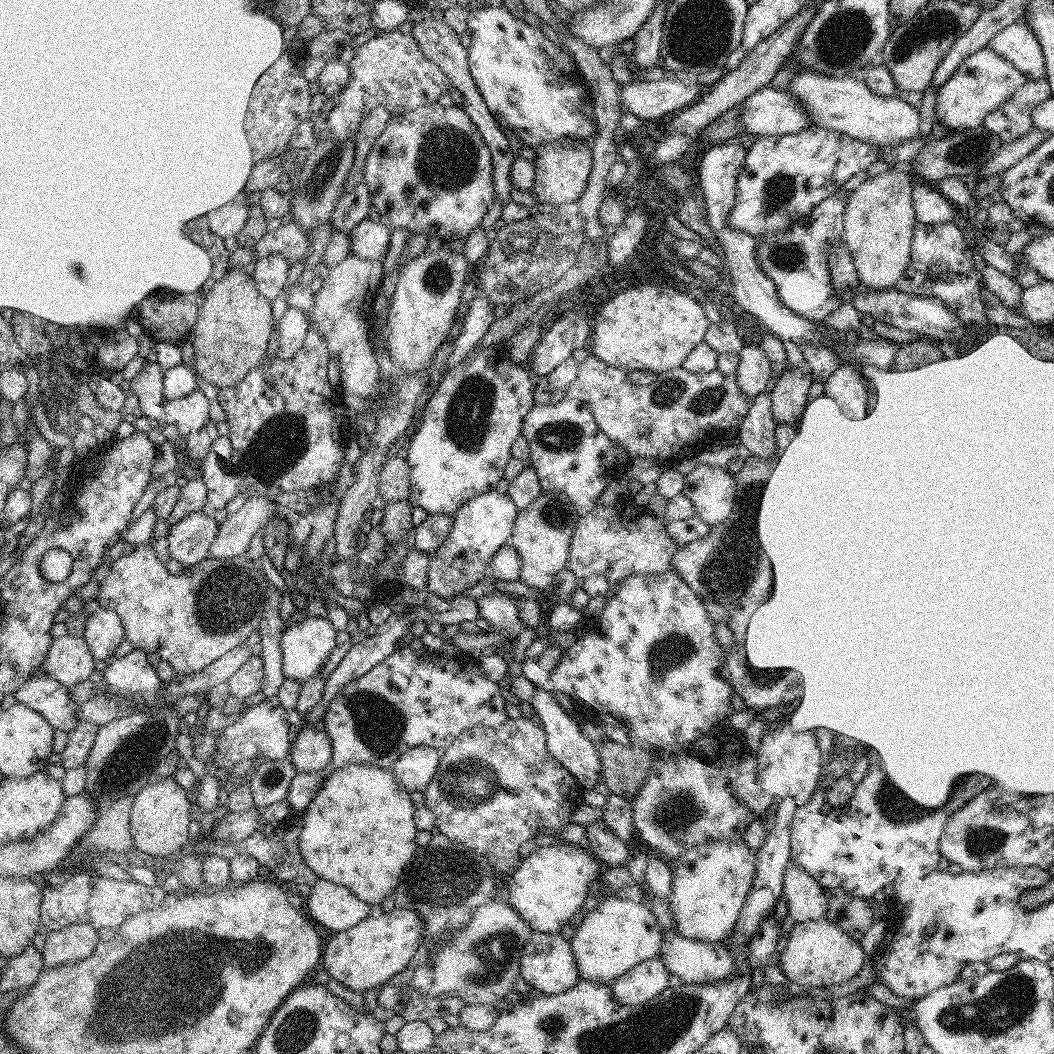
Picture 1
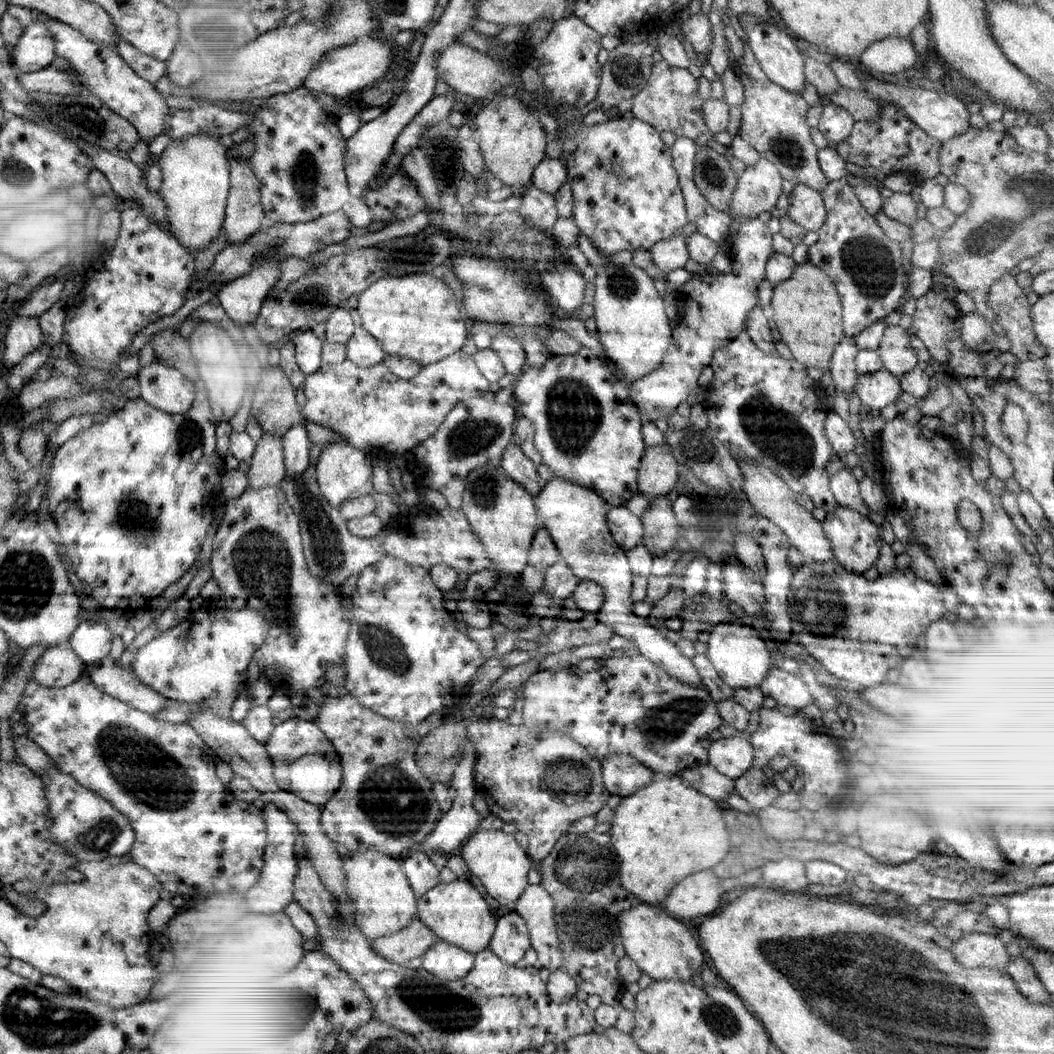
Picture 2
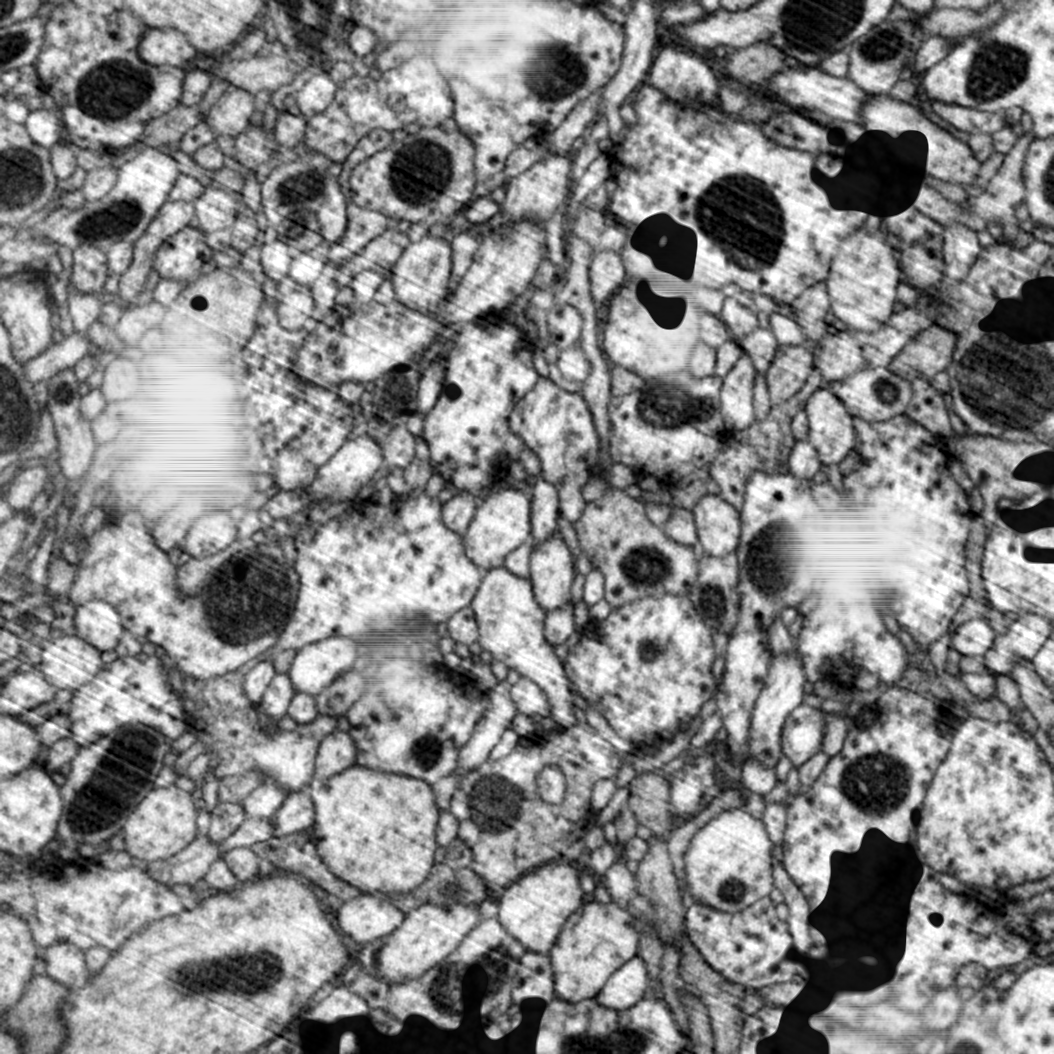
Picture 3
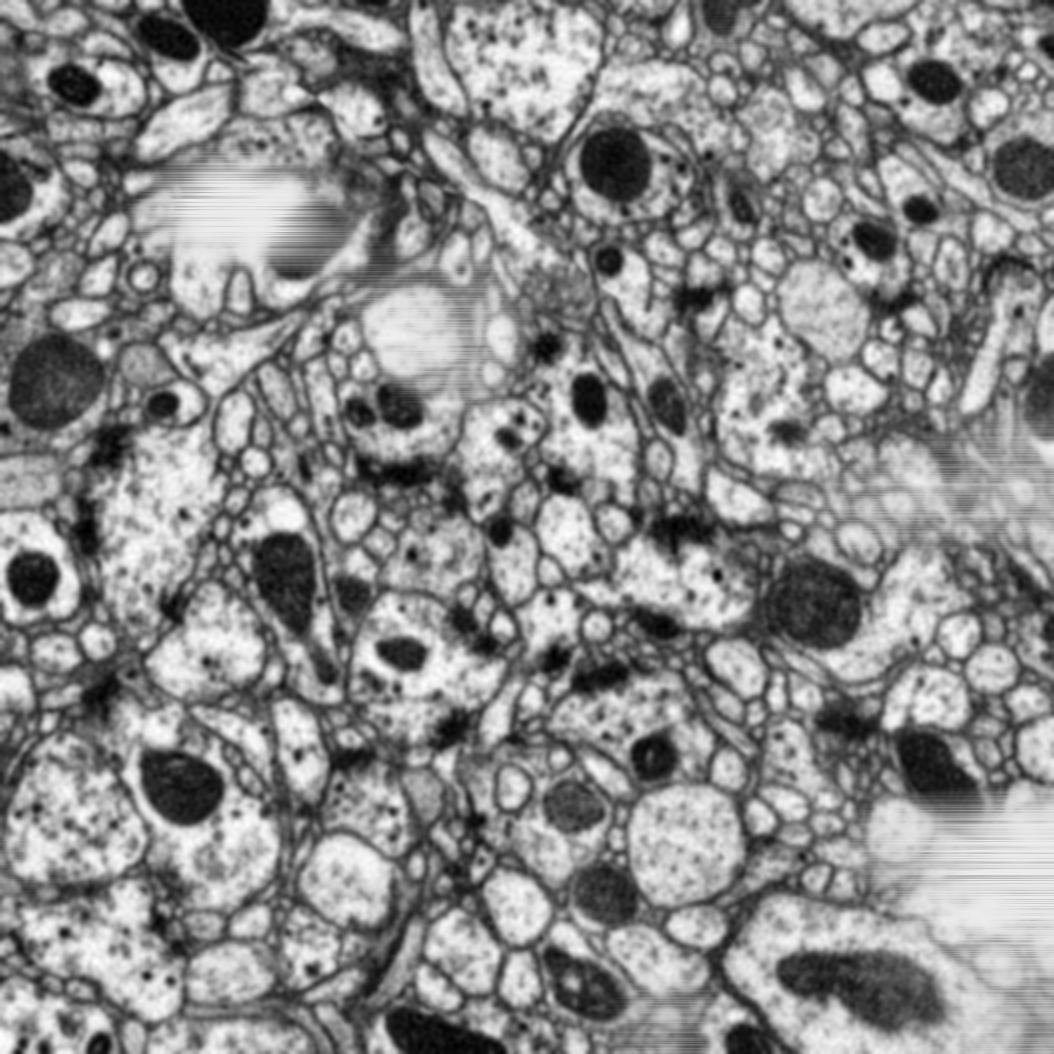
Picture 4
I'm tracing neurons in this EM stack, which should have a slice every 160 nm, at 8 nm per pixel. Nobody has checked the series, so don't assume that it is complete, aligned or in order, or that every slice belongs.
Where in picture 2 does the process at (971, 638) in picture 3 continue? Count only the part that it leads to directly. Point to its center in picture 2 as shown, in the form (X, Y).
(93, 642)

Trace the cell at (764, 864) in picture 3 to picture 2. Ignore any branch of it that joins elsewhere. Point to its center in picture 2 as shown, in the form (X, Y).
(384, 904)

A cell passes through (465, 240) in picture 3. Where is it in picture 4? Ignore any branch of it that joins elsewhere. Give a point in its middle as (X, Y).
(665, 399)

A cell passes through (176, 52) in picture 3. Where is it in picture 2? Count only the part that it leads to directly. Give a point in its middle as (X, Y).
(891, 56)

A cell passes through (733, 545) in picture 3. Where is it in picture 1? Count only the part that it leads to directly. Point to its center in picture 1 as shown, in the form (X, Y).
(710, 488)

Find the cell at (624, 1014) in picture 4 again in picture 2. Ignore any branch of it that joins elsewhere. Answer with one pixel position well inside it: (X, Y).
(536, 907)

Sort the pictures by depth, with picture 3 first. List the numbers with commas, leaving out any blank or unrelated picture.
3, 4, 1, 2

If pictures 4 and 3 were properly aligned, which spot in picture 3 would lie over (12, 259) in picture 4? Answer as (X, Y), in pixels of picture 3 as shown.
(1051, 252)

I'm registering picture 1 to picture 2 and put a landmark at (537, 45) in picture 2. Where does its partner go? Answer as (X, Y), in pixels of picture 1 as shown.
(540, 57)

